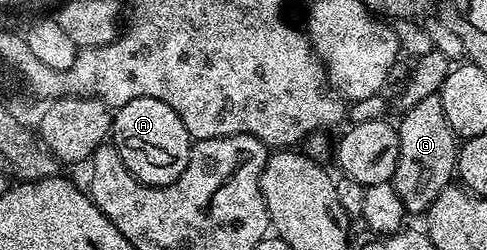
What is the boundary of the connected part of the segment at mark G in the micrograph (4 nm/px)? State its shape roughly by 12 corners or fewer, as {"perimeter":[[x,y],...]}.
{"perimeter":[[441,98],[398,121],[394,186],[426,213],[457,172],[457,137]]}

